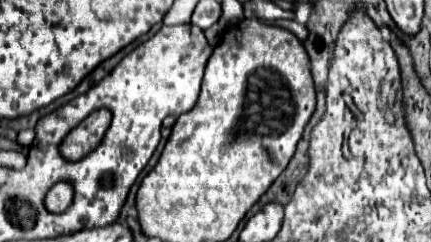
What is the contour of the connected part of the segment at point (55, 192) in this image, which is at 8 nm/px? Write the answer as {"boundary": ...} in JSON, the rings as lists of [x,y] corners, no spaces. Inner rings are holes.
{"boundary":[[[67,181],[55,183],[45,197],[45,205],[51,213],[63,213],[71,205],[71,201],[73,201],[73,185]]]}

